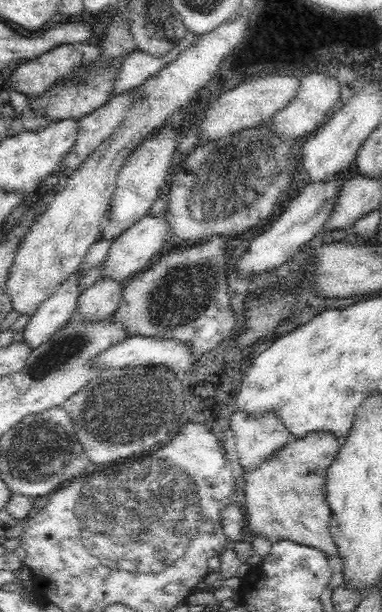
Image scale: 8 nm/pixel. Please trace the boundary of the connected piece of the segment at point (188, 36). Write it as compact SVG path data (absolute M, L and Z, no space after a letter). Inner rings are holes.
M188 31L180 41L181 45L177 49L173 49L165 59L156 59L139 49L135 49L131 54L124 57L122 65L117 69L117 75L113 77L107 101L109 98L123 95L124 92L137 88L153 73L157 73L159 69L163 69L169 63L177 60L178 56L195 41L197 41L197 34Z

